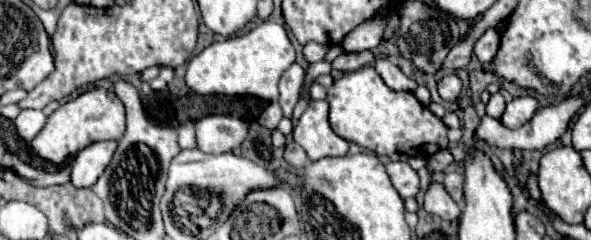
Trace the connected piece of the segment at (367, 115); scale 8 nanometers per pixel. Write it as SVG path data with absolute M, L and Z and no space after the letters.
M372 66L348 72L338 78L328 88L326 100L330 104L332 130L344 140L368 148L378 156L400 152L408 156L430 158L438 150L448 148L448 128L444 126L444 122L436 118L424 104L420 104L412 92L390 90Z

